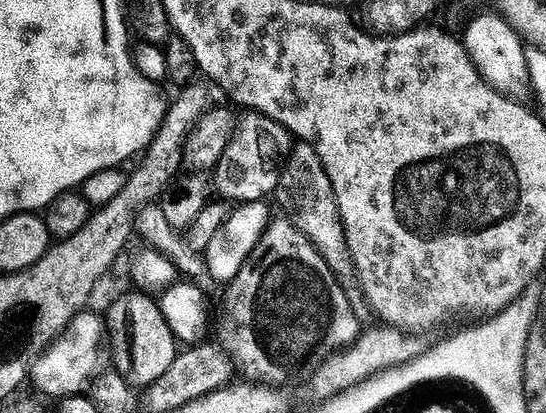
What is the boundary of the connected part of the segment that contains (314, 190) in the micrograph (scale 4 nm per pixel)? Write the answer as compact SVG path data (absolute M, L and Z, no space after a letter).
M298 142L284 160L278 177L276 201L283 208L289 221L295 225L317 248L332 270L347 267L348 255L345 248L344 228L338 213L336 194L332 182L320 162L320 154L313 143Z

